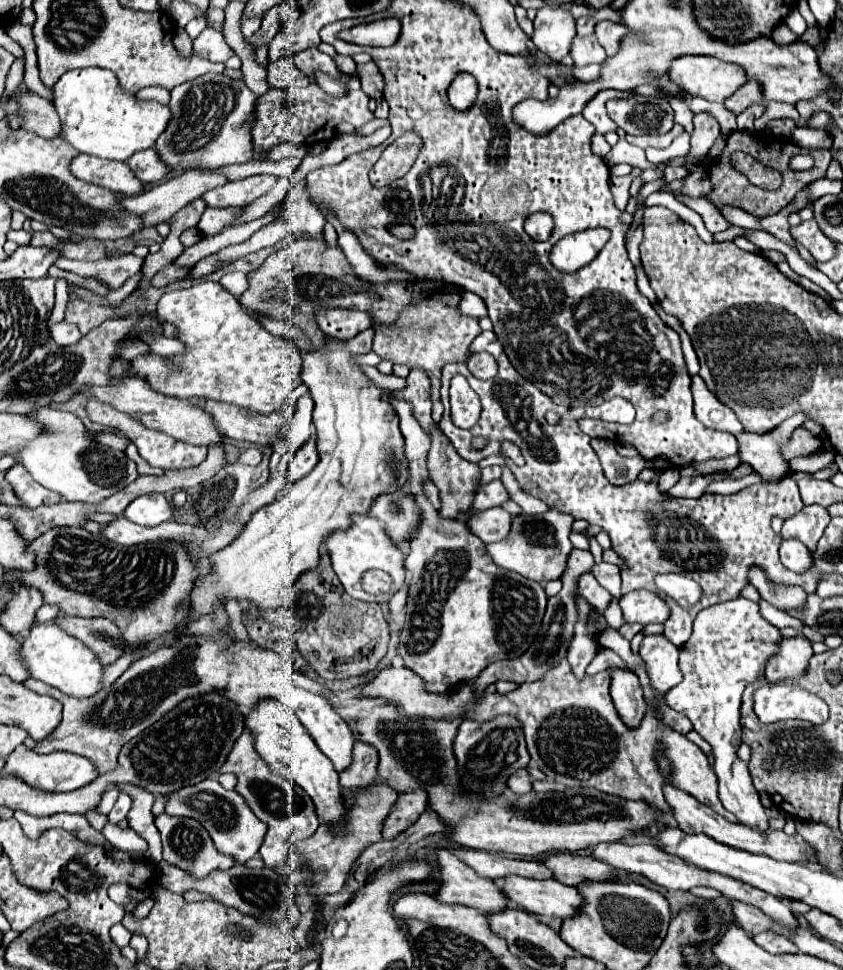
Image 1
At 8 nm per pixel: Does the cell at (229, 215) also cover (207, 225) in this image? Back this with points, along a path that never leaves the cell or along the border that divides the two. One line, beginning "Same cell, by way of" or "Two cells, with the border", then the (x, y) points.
Same cell, by way of (216, 219)

